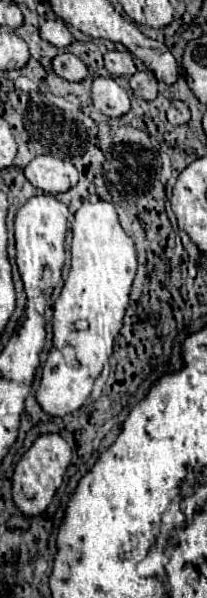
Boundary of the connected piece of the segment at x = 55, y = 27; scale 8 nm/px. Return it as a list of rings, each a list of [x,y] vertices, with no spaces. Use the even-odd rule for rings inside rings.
[[[62,19],[46,21],[46,23],[40,27],[40,37],[44,37],[48,43],[52,43],[52,45],[56,45],[56,47],[60,47],[60,49],[68,47],[68,45],[74,41],[72,33],[68,31],[68,27],[66,27],[66,23],[64,23]]]

